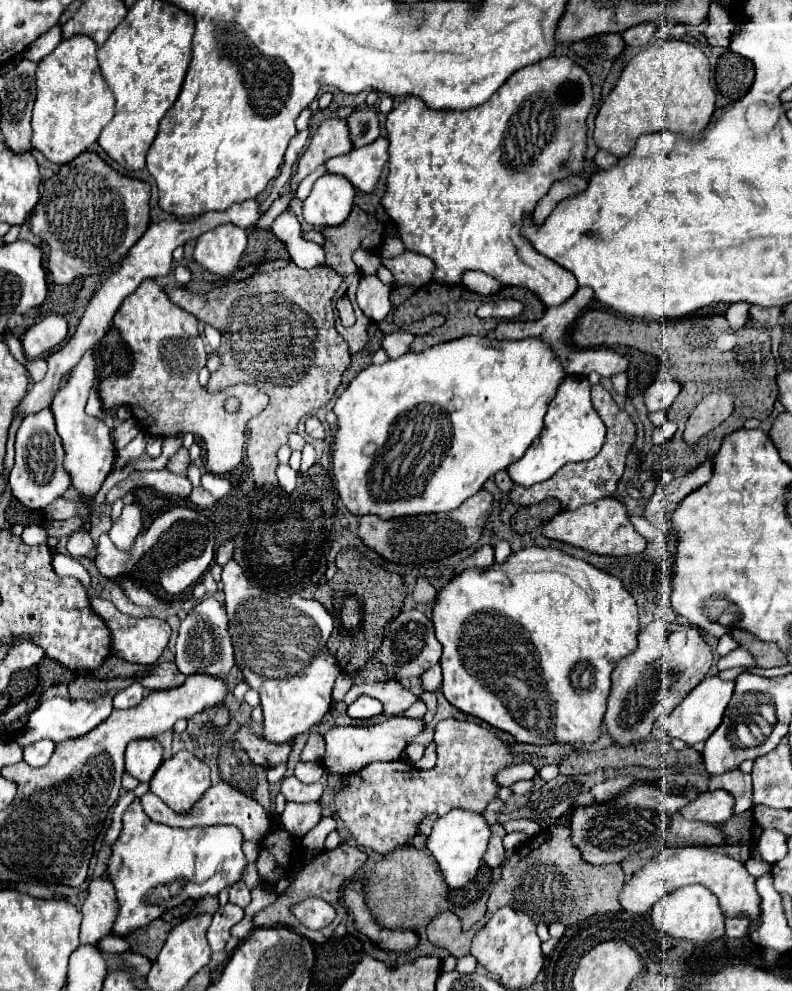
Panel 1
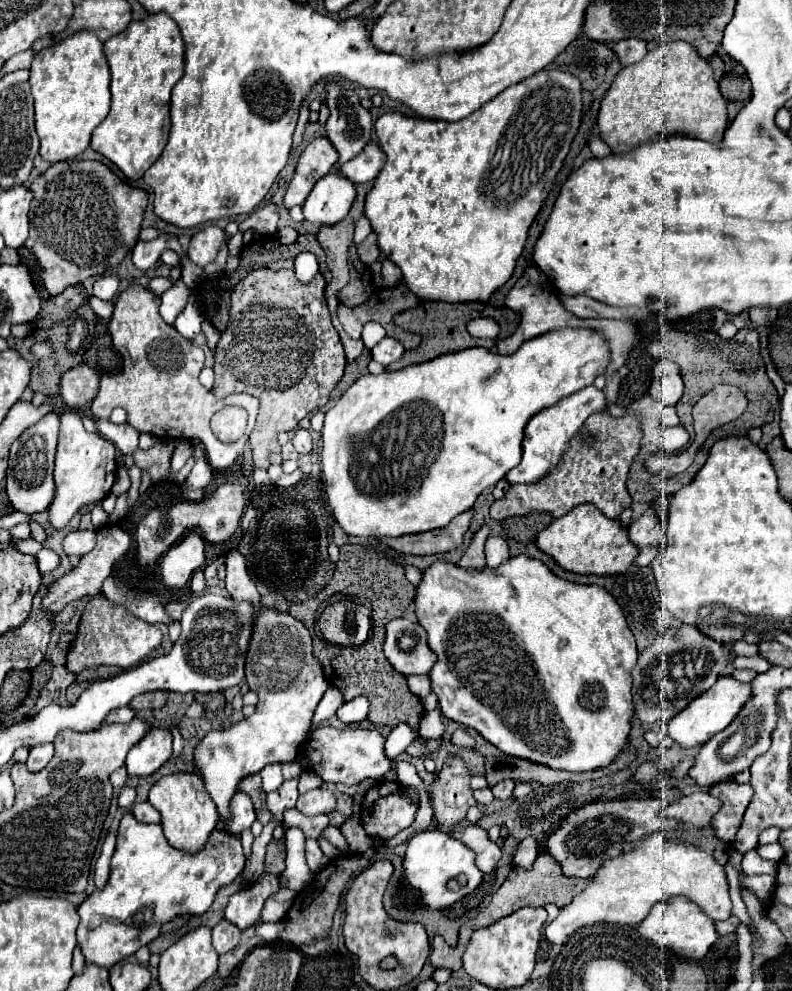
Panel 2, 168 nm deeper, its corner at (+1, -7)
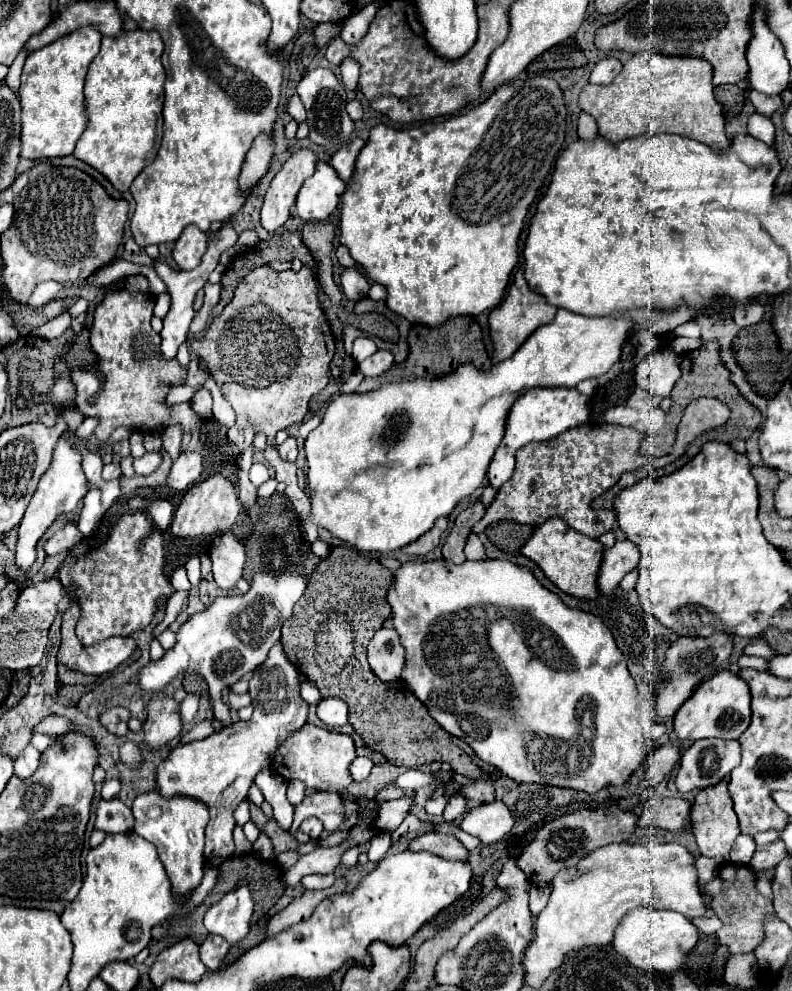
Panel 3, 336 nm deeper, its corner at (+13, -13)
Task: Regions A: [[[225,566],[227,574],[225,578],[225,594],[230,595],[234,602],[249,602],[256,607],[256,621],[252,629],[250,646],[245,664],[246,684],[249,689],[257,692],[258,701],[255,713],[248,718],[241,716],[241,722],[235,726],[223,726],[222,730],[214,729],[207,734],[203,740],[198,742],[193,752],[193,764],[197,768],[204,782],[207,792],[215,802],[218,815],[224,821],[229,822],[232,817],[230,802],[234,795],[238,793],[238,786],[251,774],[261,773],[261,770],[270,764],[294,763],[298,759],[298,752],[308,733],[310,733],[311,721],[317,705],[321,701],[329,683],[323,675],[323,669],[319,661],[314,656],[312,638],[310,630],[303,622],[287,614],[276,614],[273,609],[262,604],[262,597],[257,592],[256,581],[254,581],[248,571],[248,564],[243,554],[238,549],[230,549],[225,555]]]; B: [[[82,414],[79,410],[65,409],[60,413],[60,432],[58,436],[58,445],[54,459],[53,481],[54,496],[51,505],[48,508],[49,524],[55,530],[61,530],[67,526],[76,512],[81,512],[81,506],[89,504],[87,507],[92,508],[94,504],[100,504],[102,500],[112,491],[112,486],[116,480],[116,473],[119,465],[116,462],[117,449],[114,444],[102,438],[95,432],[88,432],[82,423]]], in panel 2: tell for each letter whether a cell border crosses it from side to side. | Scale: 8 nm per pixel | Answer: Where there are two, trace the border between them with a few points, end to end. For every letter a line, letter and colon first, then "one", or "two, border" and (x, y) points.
A: one
B: one

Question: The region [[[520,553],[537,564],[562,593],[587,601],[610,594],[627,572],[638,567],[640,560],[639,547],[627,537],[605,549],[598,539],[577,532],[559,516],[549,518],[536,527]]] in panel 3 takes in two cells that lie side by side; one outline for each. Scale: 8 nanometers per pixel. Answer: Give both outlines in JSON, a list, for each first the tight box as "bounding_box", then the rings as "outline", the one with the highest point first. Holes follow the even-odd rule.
[{"bounding_box":[520,516,604,601],"outline":[[[555,516],[534,529],[529,540],[521,547],[520,553],[537,564],[562,593],[591,601],[601,596],[598,578],[604,550],[598,539],[577,532],[563,518]]]},{"bounding_box":[598,537,639,596],"outline":[[[627,537],[625,540],[617,541],[611,548],[605,549],[598,578],[600,595],[606,596],[618,587],[623,576],[638,567],[639,560],[639,547]]]}]

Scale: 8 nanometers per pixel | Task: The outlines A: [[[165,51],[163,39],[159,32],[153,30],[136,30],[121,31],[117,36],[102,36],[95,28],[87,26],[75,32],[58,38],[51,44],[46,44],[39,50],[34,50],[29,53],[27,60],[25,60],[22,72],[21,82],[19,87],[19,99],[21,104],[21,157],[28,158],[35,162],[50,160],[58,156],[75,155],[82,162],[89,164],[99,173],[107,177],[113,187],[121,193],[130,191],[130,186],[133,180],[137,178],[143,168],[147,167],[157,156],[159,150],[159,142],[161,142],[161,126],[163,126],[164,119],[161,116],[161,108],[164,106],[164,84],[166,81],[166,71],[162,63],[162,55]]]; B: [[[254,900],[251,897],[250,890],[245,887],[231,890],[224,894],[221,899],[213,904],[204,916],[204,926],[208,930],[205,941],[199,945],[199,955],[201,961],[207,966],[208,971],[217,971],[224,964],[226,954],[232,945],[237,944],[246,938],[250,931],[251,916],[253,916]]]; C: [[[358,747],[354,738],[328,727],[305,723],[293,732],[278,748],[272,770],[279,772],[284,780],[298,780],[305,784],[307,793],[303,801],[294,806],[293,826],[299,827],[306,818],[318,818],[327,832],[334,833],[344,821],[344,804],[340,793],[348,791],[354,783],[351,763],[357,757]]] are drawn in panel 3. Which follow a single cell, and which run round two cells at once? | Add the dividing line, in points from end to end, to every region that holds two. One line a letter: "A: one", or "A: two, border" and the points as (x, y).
A: two, border (102, 36), (84, 81), (87, 123), (76, 141), (73, 154)
B: two, border (208, 933), (217, 933), (231, 945)
C: two, border (307, 792), (310, 790), (323, 790), (339, 793)

